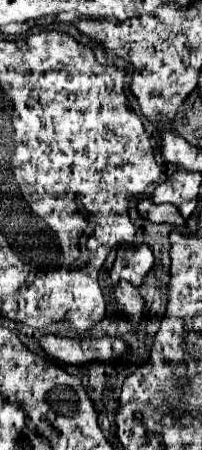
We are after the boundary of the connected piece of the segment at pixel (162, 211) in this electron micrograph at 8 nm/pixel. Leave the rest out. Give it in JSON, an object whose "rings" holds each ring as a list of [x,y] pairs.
{"rings":[[[151,198],[139,202],[139,214],[155,224],[169,224],[169,226],[183,226],[185,220],[171,204],[155,204]]]}

